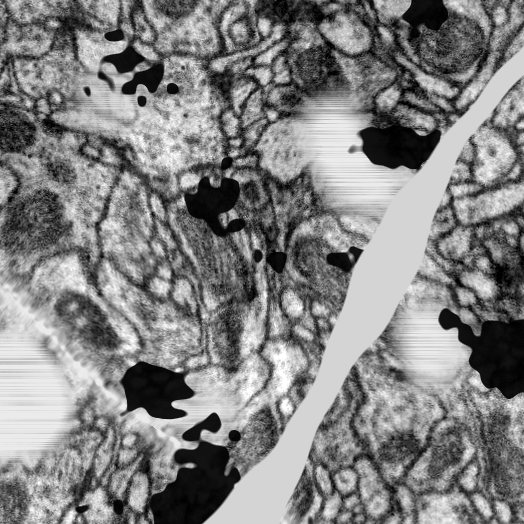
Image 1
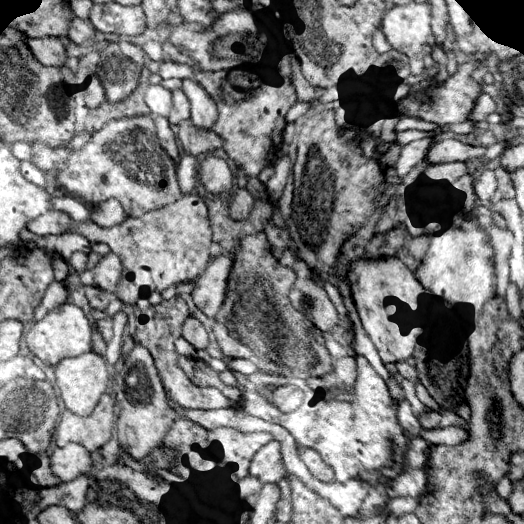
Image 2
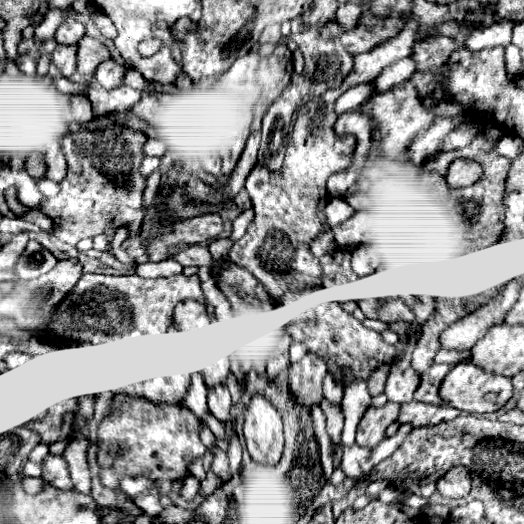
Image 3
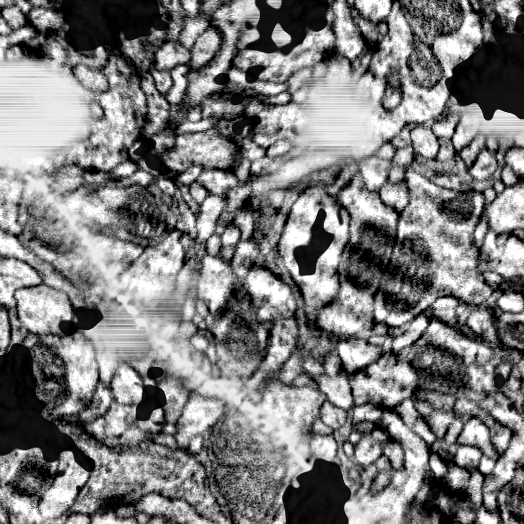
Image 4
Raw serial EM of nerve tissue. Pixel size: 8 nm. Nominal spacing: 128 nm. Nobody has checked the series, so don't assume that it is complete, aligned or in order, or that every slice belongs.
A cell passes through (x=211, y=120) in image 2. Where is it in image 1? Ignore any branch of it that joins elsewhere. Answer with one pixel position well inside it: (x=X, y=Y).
(x=373, y=497)

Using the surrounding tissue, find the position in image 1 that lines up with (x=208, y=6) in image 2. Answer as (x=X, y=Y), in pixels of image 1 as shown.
(x=450, y=523)

